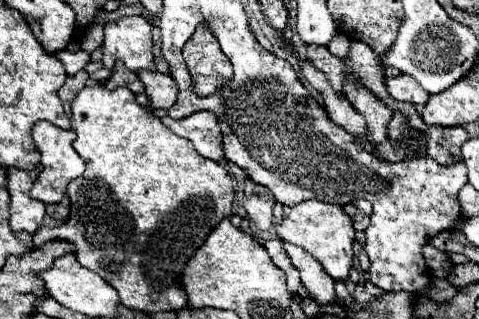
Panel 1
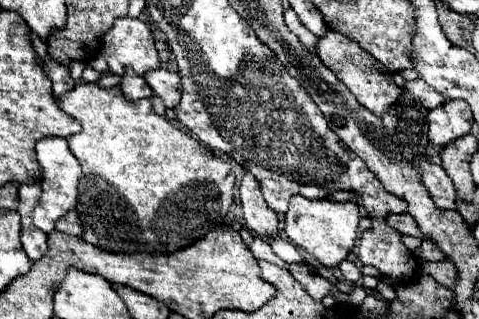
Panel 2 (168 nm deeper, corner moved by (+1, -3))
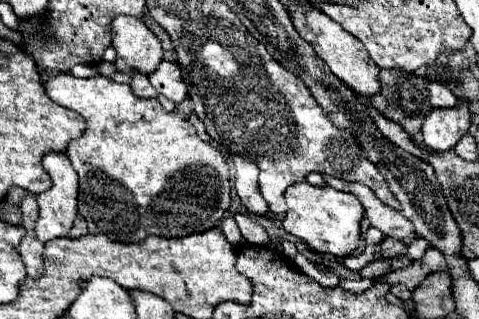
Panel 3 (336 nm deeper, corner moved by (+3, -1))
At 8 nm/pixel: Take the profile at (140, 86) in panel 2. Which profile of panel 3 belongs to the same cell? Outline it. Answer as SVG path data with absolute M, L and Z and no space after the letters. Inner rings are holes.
M133 73L131 91L133 91L137 97L157 97L157 95L159 95L159 93L153 89L153 85L149 83L147 75L143 75L143 73Z

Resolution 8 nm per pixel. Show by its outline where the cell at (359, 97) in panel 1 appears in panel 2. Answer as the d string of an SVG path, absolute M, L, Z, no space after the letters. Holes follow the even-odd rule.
M327 29L327 33L317 39L317 55L349 87L349 91L357 97L357 101L363 107L367 107L369 111L373 111L375 115L381 117L399 99L401 89L393 83L393 73L389 69L385 69L365 49L361 49L357 41L345 37L343 33Z

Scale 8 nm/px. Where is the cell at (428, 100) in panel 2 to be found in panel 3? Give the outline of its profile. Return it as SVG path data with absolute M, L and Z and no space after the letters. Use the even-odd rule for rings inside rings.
M429 81L427 89L429 89L429 99L433 107L455 107L459 103L453 91L441 81Z

